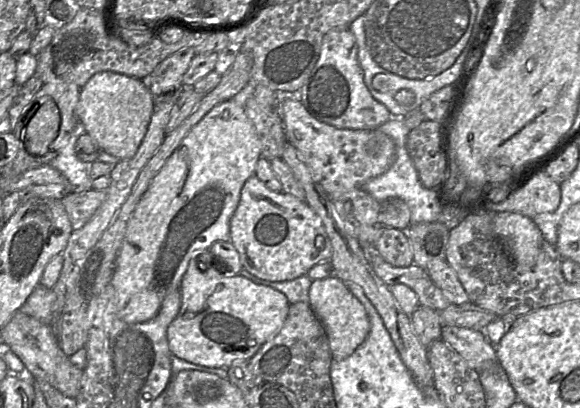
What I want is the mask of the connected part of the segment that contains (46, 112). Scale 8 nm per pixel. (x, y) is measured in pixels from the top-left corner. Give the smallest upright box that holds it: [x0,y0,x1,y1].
[25,96,61,156]

